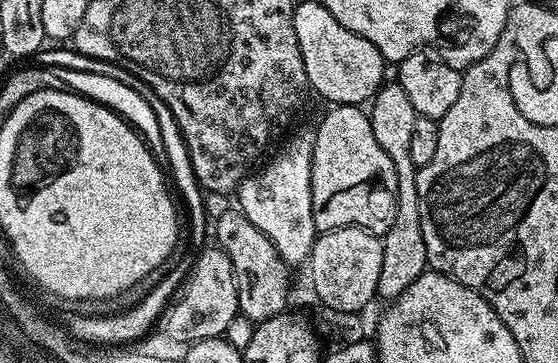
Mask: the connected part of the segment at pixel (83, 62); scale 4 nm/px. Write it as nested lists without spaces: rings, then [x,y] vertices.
[[[51,46],[51,49],[49,48],[50,47],[38,53],[37,60],[40,65],[45,67],[67,67],[69,70],[85,70],[85,74],[102,74],[104,78],[113,78],[116,82],[121,82],[124,86],[129,86],[129,90],[137,90],[137,94],[141,94],[141,98],[145,98],[145,102],[149,102],[149,106],[153,106],[153,110],[160,116],[163,125],[163,129],[161,130],[161,142],[165,142],[165,154],[167,155],[165,164],[169,169],[170,179],[173,181],[173,184],[173,179],[175,179],[175,184],[179,187],[179,192],[183,195],[184,202],[187,203],[187,216],[191,219],[191,240],[193,243],[199,244],[198,246],[206,245],[209,240],[209,219],[206,214],[205,206],[203,205],[205,193],[203,189],[200,188],[197,178],[193,174],[193,166],[189,158],[187,143],[181,134],[177,118],[173,118],[173,110],[169,110],[165,106],[165,102],[161,102],[161,98],[157,98],[157,94],[151,87],[145,82],[141,82],[141,78],[129,74],[129,70],[125,70],[121,66],[110,64],[104,60],[83,56],[80,52],[76,52],[67,46]]]

